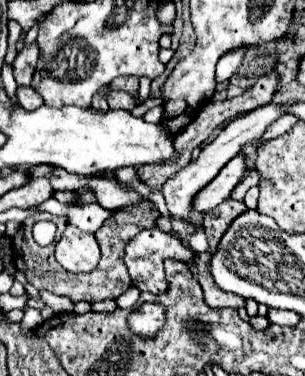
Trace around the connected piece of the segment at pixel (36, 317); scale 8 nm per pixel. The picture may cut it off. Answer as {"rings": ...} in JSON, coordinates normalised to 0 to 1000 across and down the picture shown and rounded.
{"rings":[[[89,819],[89,824],[82,824],[82,840],[75,840],[75,851],[69,851],[69,872],[75,872],[75,878],[115,878],[134,856],[141,856],[134,830],[115,824],[115,819]]]}

